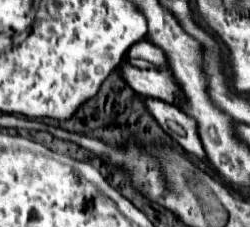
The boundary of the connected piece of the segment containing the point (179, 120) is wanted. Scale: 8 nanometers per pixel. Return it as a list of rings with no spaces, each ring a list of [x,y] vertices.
[[[143,96],[143,104],[151,112],[151,116],[159,122],[159,126],[173,140],[177,140],[189,154],[195,154],[201,160],[207,160],[205,150],[201,146],[201,140],[197,136],[197,124],[189,116],[185,116],[177,106],[167,104],[163,100],[157,100],[157,98]]]

